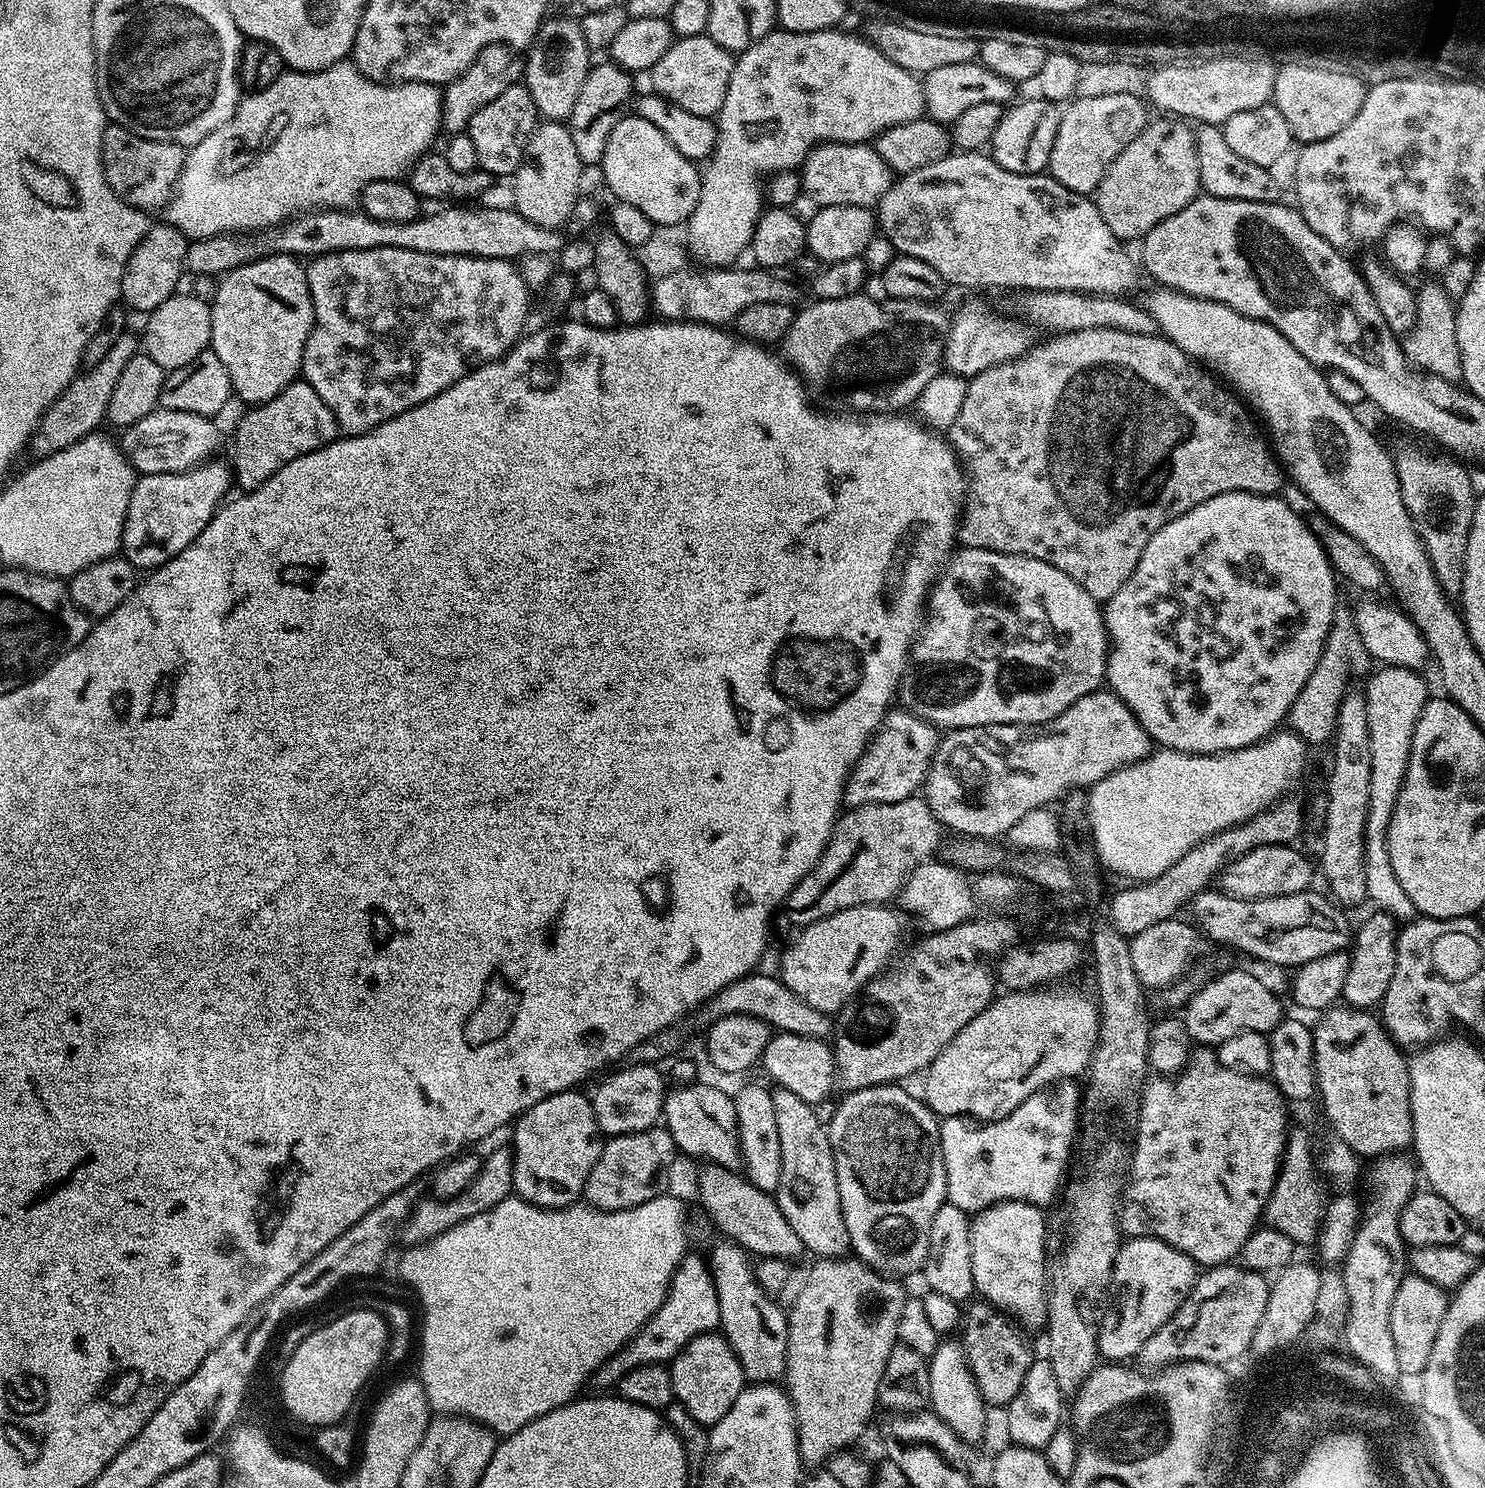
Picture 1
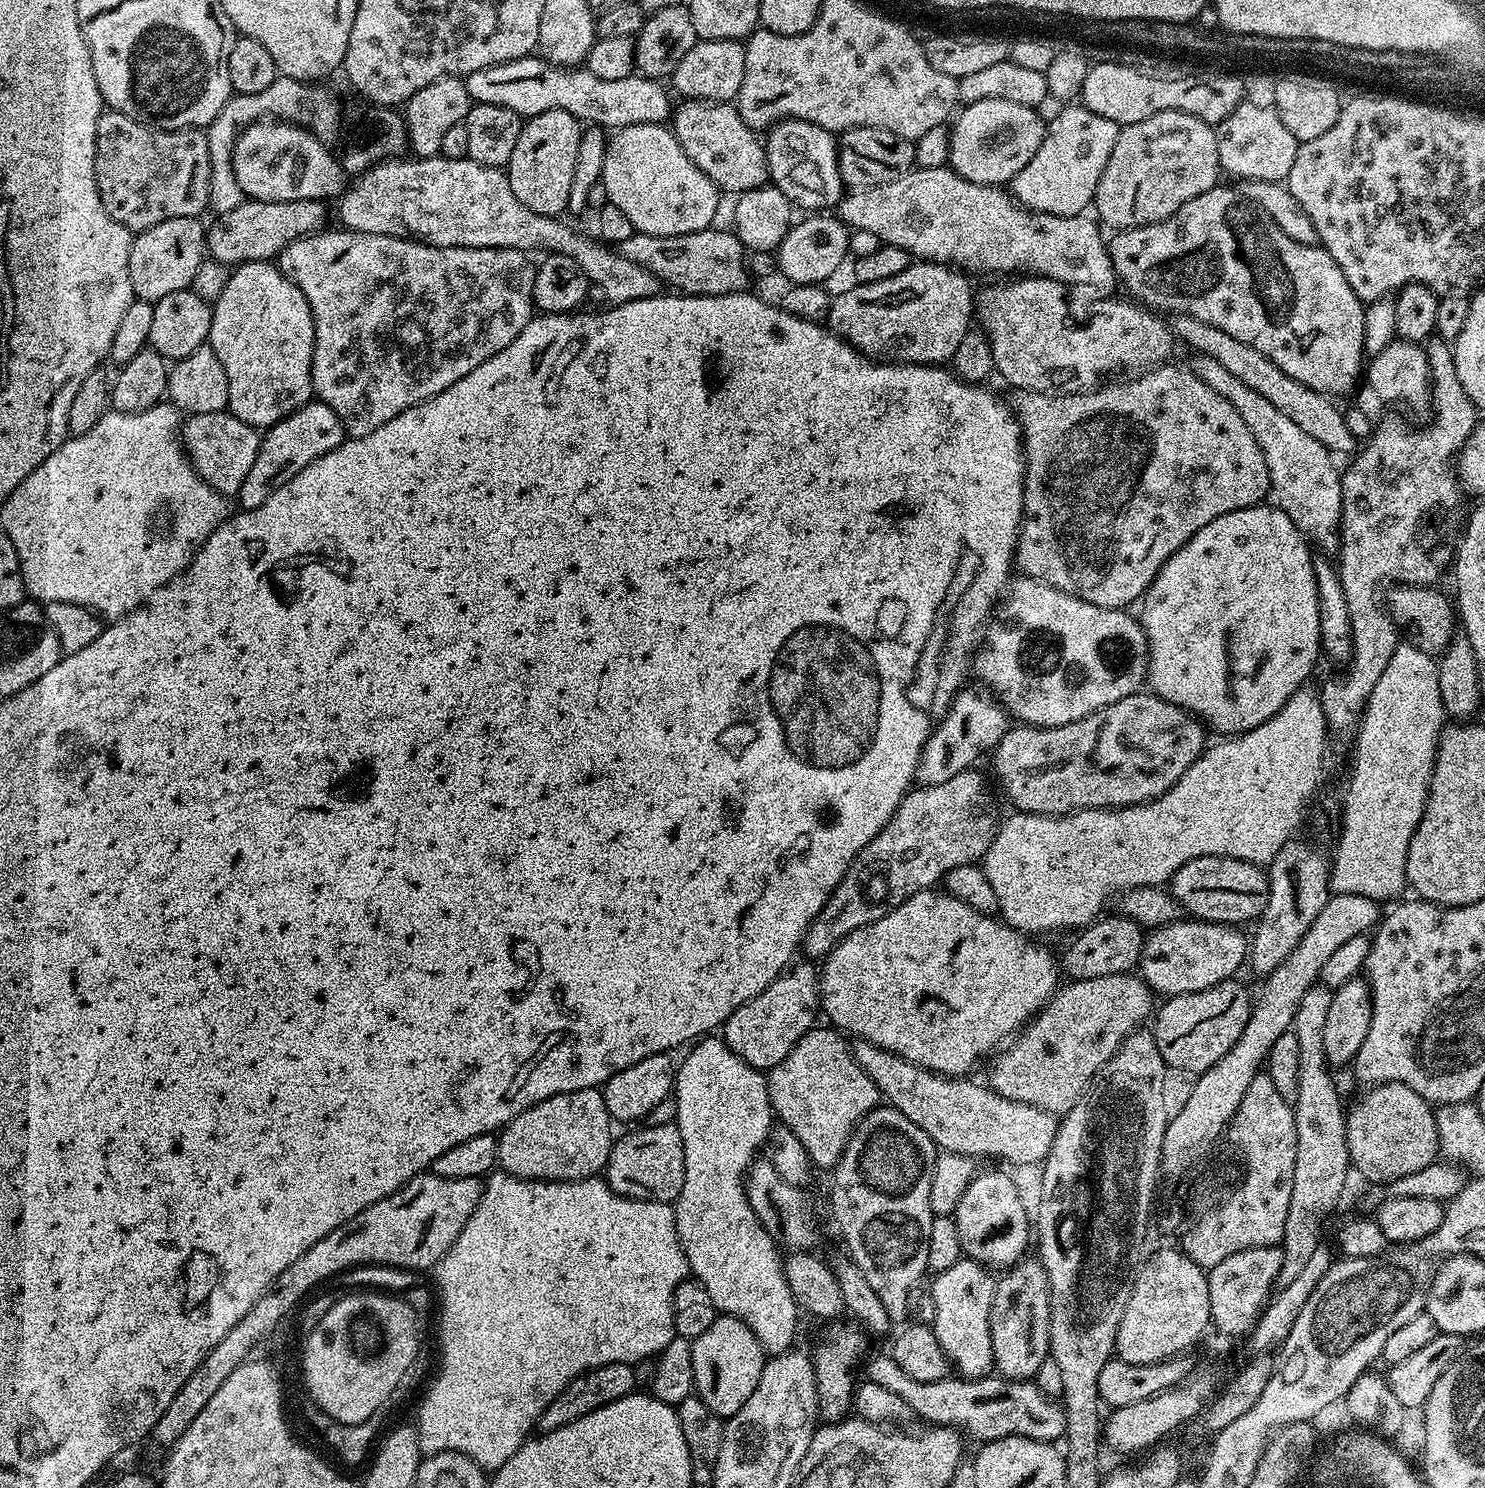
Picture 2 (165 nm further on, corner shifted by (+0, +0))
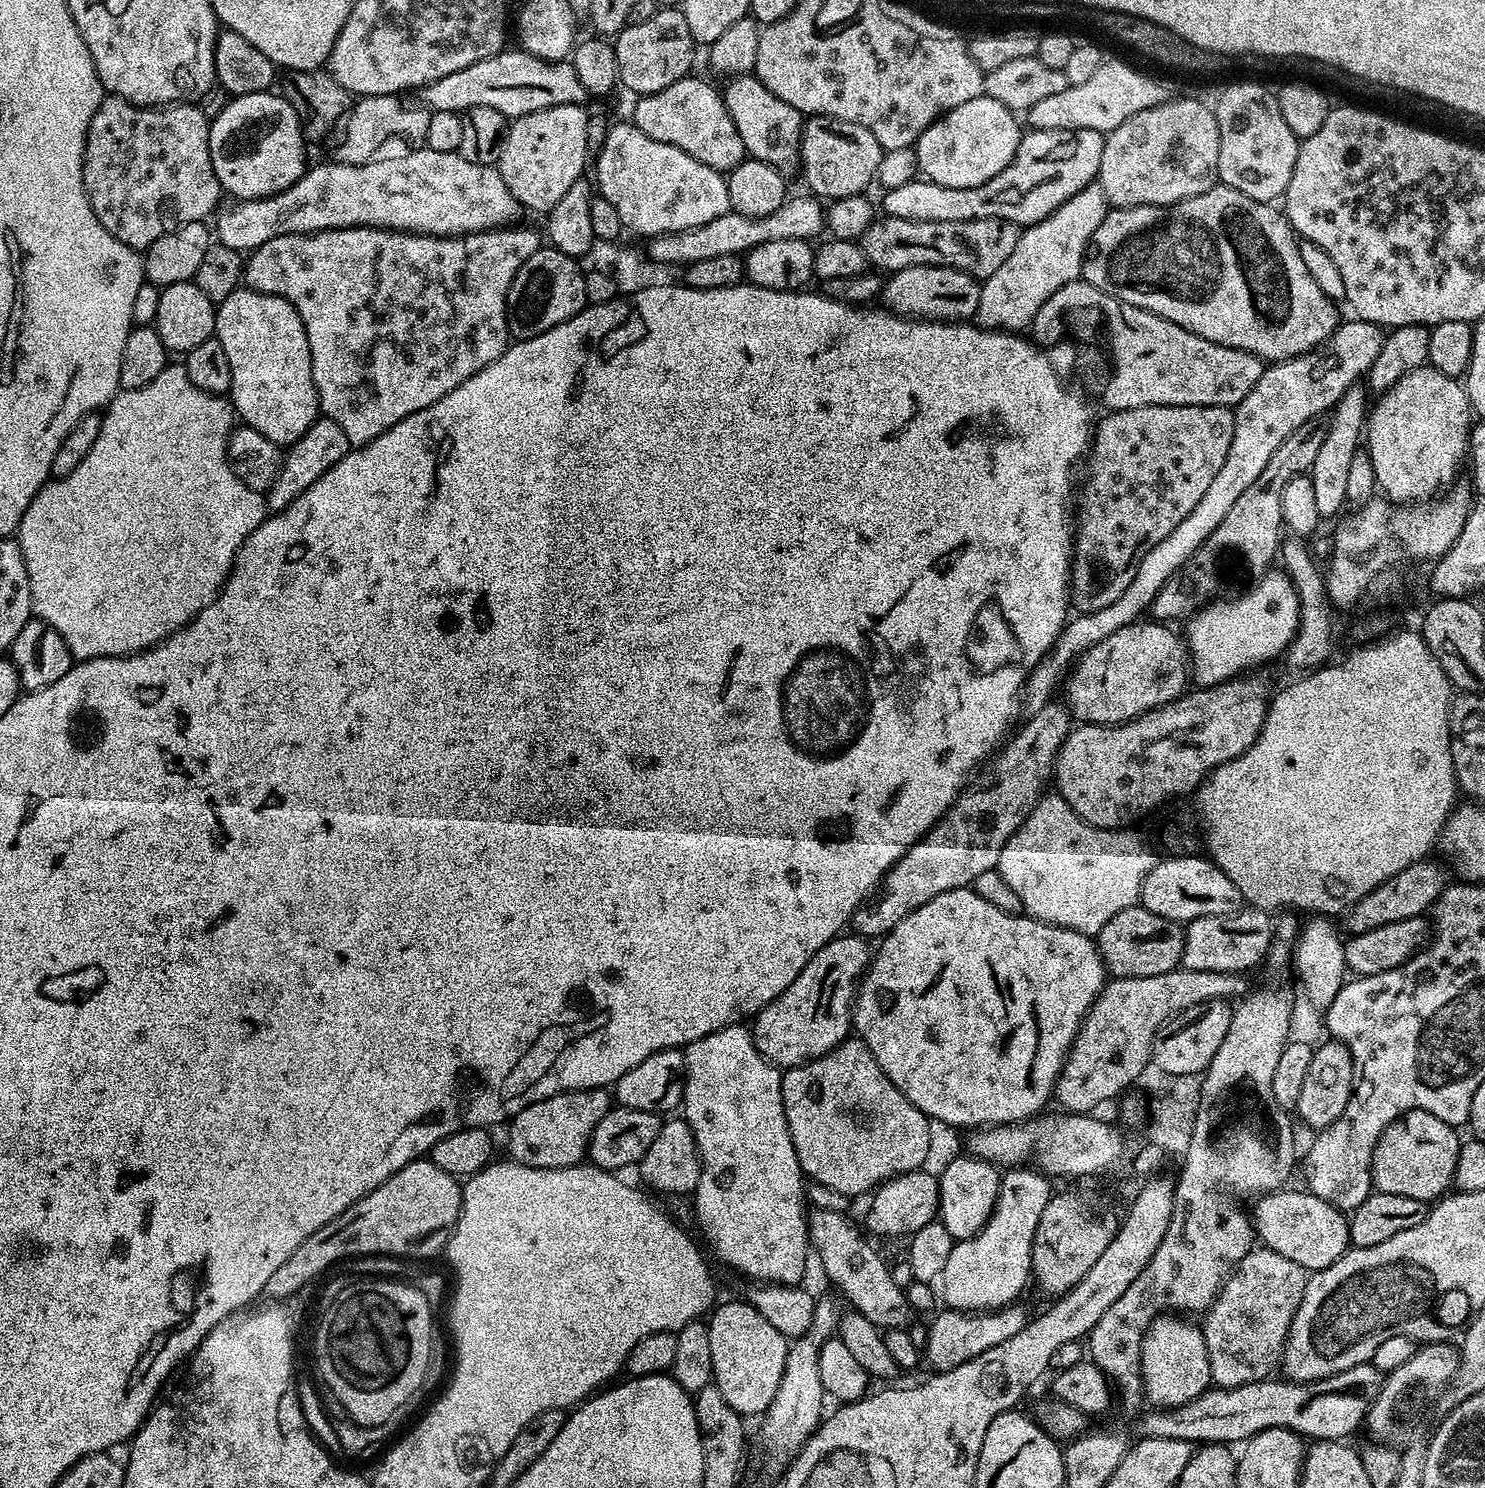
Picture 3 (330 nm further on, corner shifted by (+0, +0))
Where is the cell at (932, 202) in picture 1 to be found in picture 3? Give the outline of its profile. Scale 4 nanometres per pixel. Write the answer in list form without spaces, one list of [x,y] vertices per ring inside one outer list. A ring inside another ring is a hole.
[[[803,195],[796,196],[793,200],[792,197],[785,199],[784,204],[774,210],[774,214],[766,214],[762,218],[750,218],[746,214],[730,210],[722,214],[722,218],[714,218],[714,222],[706,222],[706,226],[694,226],[690,230],[651,237],[647,241],[646,255],[654,263],[687,266],[702,262],[702,258],[714,258],[717,254],[744,256],[754,246],[762,246],[762,242],[778,242],[778,238],[815,241],[815,236],[820,231],[825,231],[826,208],[817,197]]]

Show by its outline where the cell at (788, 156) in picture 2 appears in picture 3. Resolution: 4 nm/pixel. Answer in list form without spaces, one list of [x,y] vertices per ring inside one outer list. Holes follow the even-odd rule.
[[[755,74],[734,76],[725,84],[728,85],[722,88],[724,105],[730,110],[730,118],[734,118],[734,126],[738,126],[745,153],[753,160],[774,166],[785,178],[797,175],[800,172],[800,135],[804,129],[802,113],[794,110],[794,106],[786,106],[782,98],[774,98]]]

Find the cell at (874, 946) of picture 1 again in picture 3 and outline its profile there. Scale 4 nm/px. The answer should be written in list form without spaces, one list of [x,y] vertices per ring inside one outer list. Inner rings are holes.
[[[967,887],[938,894],[938,898],[930,898],[926,906],[918,906],[918,910],[906,914],[906,918],[894,925],[879,944],[880,949],[875,949],[872,963],[868,965],[868,971],[857,987],[856,1003],[852,1005],[852,1023],[855,1031],[860,1031],[857,1033],[866,1042],[870,1054],[874,1054],[878,1066],[882,1066],[886,1078],[898,1086],[903,1096],[924,1113],[929,1121],[967,1130],[979,1130],[997,1124],[1018,1124],[1021,1120],[1030,1120],[1043,1113],[1047,1109],[1044,1107],[1048,1099],[1053,1099],[1056,1080],[1060,1077],[1068,1051],[1072,1049],[1080,1023],[1092,1009],[1096,995],[1104,989],[1106,983],[1104,959],[1100,957],[1097,941],[1069,928],[1044,924],[1027,914],[1006,914],[998,910],[998,906],[990,906],[990,902],[978,898],[978,894]]]

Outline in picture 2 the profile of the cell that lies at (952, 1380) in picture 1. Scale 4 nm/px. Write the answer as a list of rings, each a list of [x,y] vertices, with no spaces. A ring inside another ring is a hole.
[[[960,1259],[950,1270],[935,1273],[930,1288],[934,1298],[934,1322],[930,1326],[949,1365],[965,1380],[981,1380],[994,1372],[994,1350],[990,1342],[990,1302],[997,1277],[977,1260]]]

